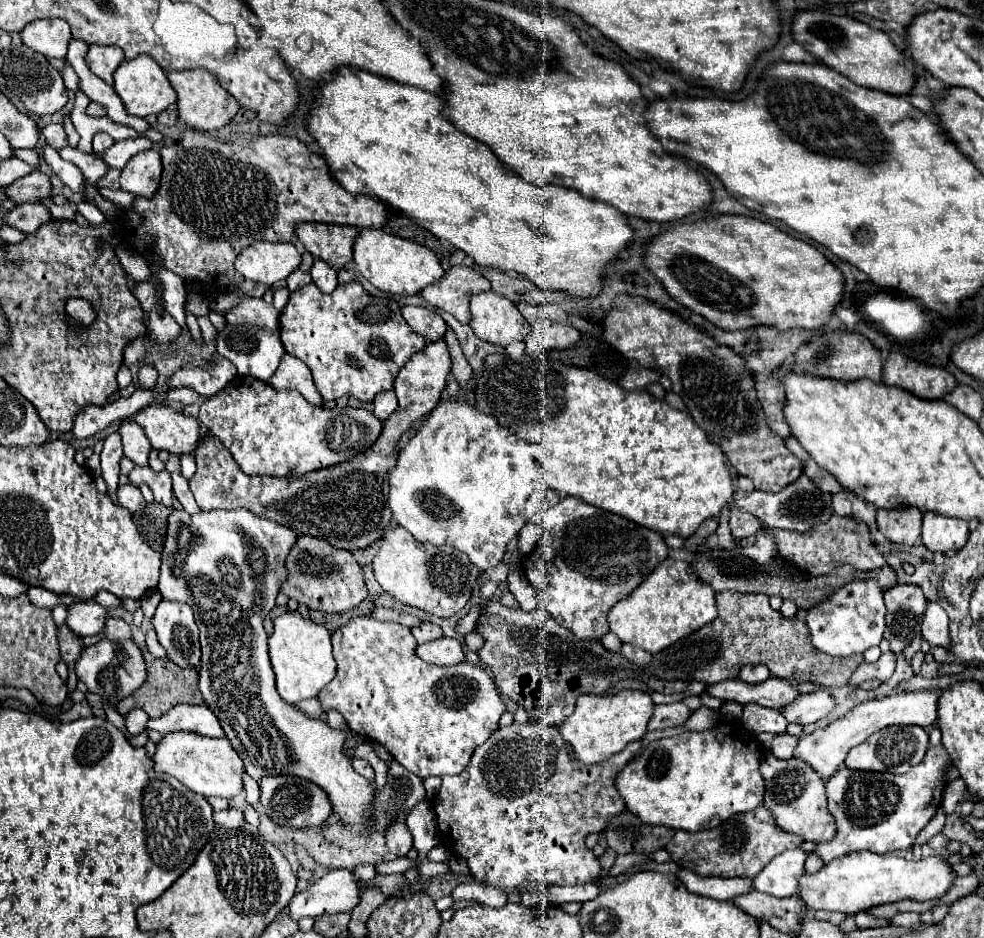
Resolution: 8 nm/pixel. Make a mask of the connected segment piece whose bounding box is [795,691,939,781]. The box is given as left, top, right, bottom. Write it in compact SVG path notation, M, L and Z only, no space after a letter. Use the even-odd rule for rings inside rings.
M909 691L909 693L895 693L885 699L877 701L865 701L857 705L853 711L849 711L845 717L833 721L825 729L817 729L805 737L799 739L799 745L795 747L795 757L813 767L821 779L829 779L831 773L839 769L839 765L845 761L845 755L851 747L863 743L869 735L891 727L891 725L919 725L919 727L931 727L937 719L937 699L933 691Z

